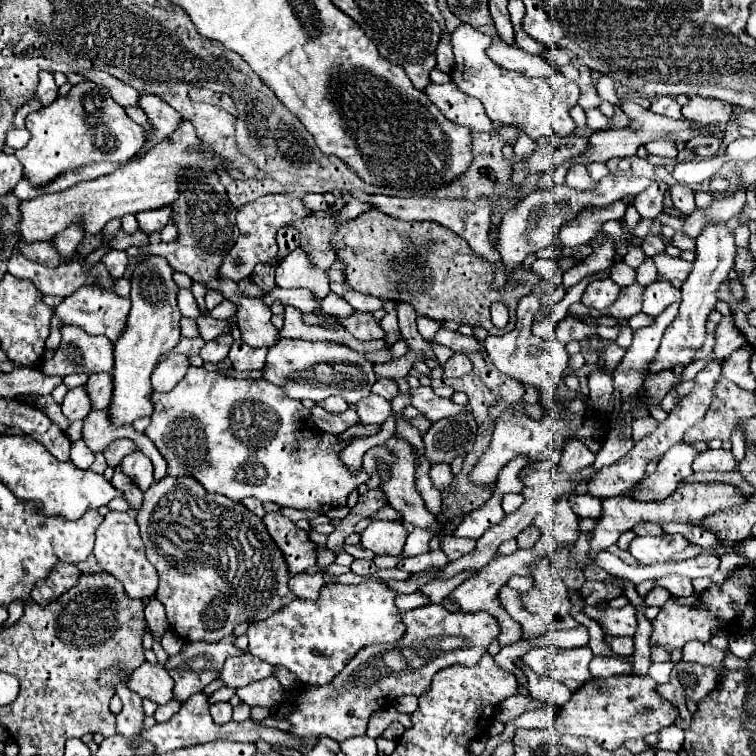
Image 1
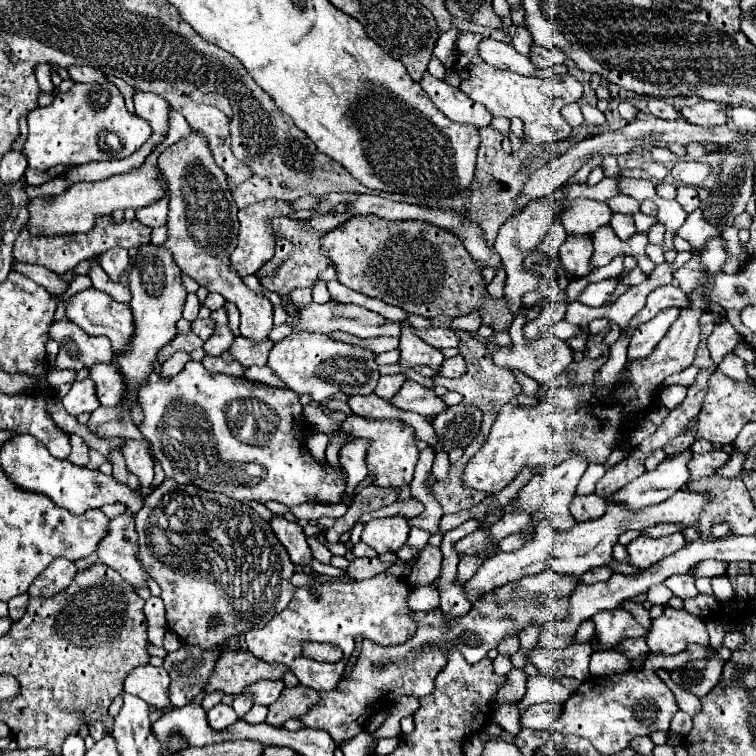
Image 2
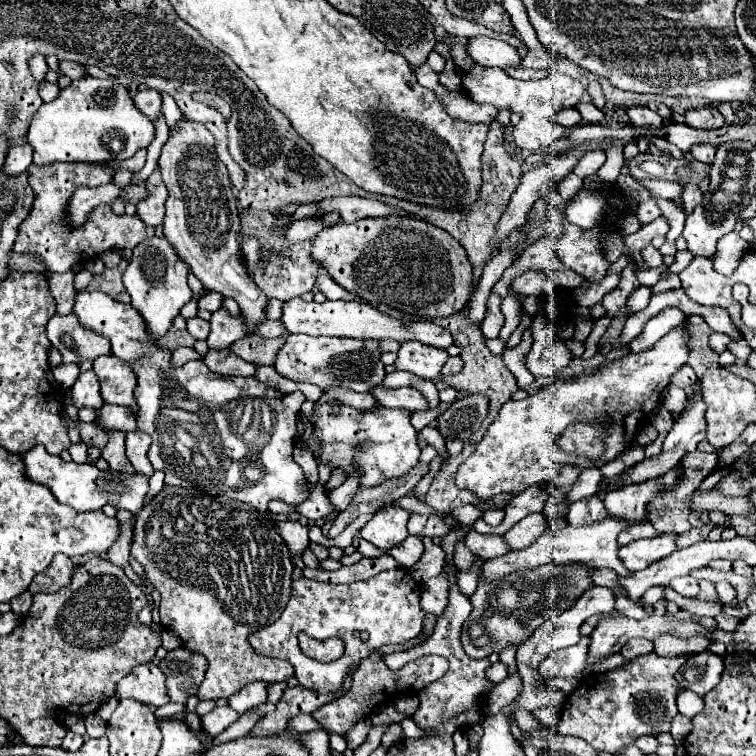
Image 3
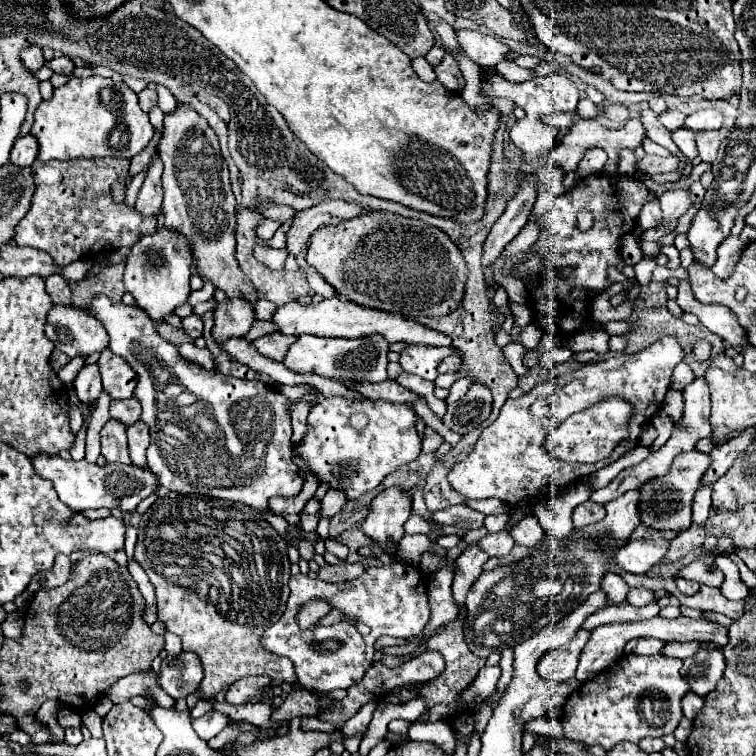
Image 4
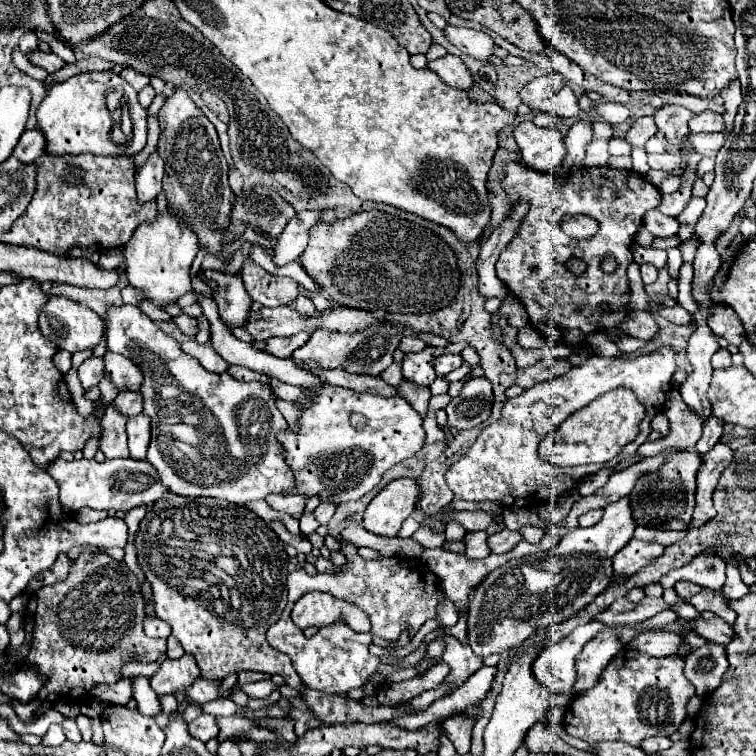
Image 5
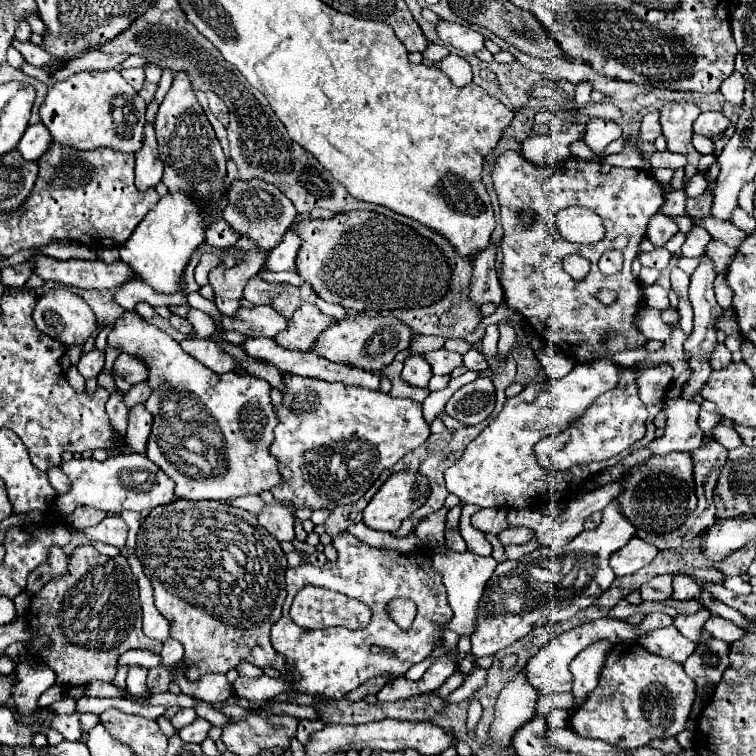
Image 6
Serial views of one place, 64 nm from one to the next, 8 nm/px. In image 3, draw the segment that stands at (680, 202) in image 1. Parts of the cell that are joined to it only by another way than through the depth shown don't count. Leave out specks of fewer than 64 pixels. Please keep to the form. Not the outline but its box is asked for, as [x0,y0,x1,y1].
[680,184,702,214]

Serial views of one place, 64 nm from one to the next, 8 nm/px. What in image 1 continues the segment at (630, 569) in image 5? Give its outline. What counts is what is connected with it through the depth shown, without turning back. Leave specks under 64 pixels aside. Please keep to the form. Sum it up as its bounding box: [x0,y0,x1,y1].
[628,534,688,564]

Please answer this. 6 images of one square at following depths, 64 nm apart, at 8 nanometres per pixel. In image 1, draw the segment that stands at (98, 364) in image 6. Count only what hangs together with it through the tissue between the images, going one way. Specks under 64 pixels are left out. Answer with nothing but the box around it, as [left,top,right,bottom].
[62,388,90,422]

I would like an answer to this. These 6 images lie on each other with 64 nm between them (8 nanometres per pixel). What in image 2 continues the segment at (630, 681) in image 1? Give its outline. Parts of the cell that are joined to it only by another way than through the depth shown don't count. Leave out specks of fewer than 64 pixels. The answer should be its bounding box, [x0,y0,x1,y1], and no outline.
[556,644,718,754]

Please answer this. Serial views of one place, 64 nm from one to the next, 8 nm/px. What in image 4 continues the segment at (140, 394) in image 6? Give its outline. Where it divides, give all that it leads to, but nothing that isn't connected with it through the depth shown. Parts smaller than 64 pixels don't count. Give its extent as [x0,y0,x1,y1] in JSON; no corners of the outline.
[110,398,140,426]

